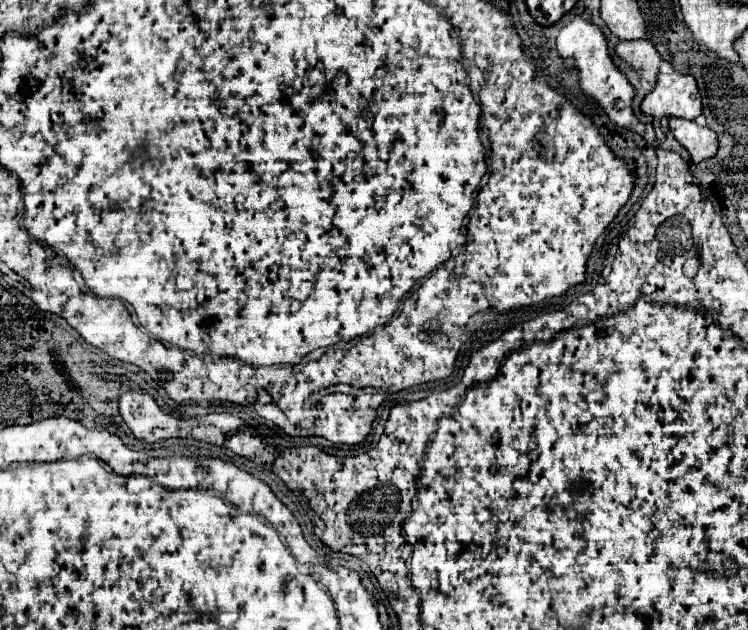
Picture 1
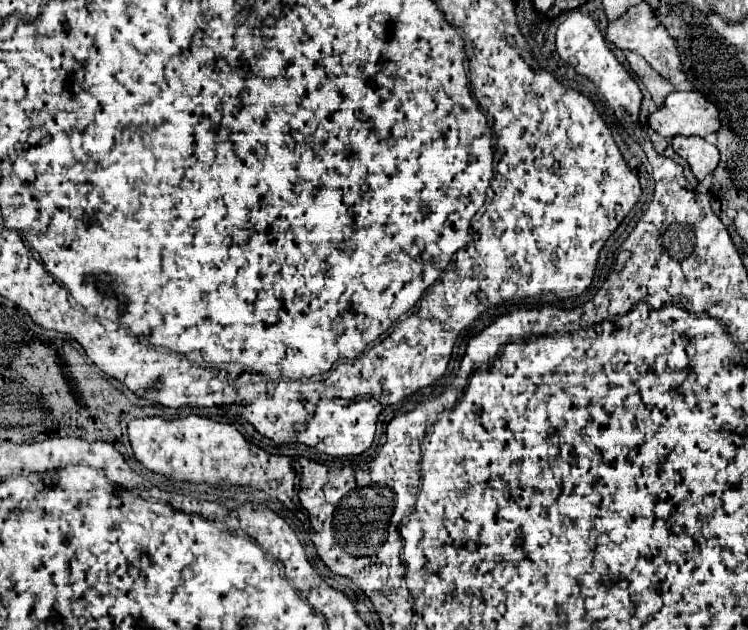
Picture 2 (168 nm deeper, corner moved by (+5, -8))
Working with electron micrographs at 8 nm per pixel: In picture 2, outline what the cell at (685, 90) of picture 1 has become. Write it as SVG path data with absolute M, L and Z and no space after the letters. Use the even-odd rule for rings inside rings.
M671 92L657 112L649 114L649 126L665 136L705 136L719 130L719 112L699 92Z

